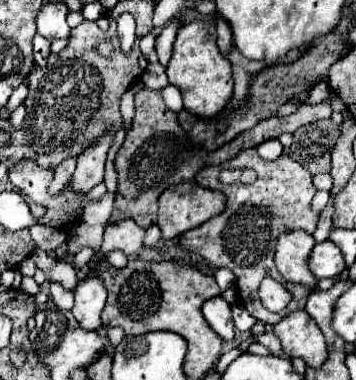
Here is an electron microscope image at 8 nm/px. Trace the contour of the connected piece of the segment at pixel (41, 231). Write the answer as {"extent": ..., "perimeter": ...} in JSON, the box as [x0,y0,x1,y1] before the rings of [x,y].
{"extent":[29,225,66,251],"perimeter":[[[32,225],[29,230],[36,247],[44,249],[44,251],[56,249],[60,243],[66,241],[66,233],[62,229],[54,229],[54,227],[46,227],[46,225]]]}

